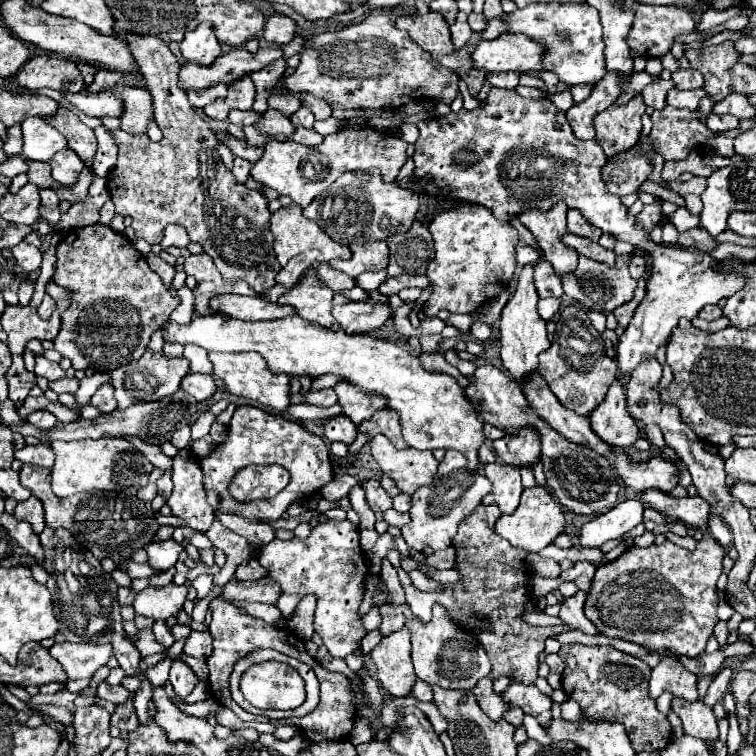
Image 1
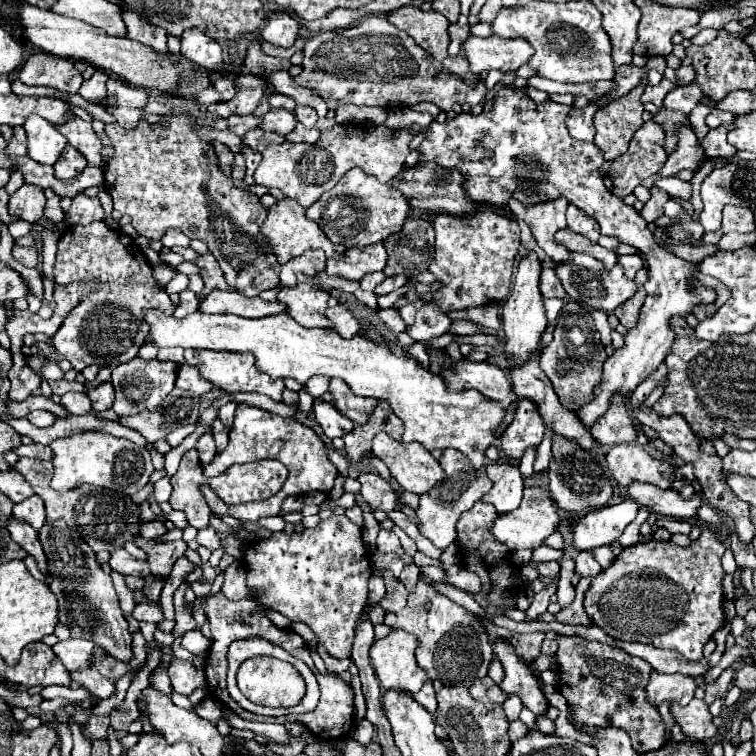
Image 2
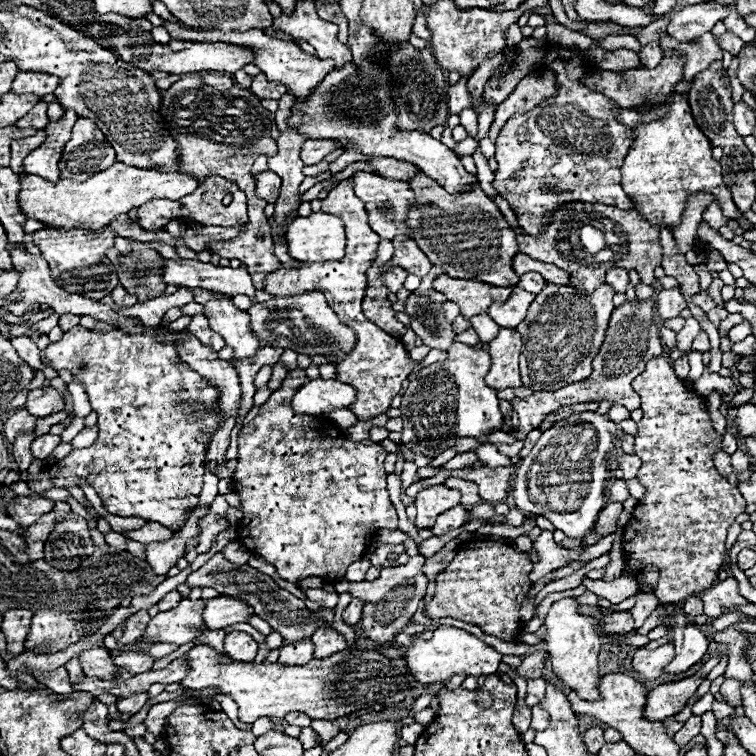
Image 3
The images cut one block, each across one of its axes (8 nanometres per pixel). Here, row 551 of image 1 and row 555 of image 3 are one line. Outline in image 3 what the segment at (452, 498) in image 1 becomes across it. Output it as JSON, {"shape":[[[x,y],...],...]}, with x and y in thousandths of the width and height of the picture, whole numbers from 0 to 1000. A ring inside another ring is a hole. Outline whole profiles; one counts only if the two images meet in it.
{"shape":[[[550,733],[540,741],[540,746],[524,749],[524,751],[505,751],[505,759],[497,770],[444,770],[444,783],[466,783],[471,791],[481,791],[481,810],[476,820],[476,833],[484,844],[500,847],[500,849],[513,849],[519,847],[532,831],[537,828],[537,820],[545,817],[545,812],[553,807],[553,799],[563,783],[566,765],[558,757],[563,743],[563,735]]]}

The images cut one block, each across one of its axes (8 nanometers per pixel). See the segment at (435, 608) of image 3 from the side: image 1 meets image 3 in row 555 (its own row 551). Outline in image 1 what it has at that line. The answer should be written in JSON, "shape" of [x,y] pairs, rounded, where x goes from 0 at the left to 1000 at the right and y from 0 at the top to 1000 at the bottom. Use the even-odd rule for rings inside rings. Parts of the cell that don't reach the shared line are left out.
{"shape":[[[632,667],[606,696],[606,706],[598,714],[598,722],[603,725],[603,754],[611,759],[611,770],[603,775],[590,775],[587,786],[561,786],[556,783],[545,770],[537,770],[537,757],[526,754],[529,759],[529,770],[534,775],[537,783],[537,799],[542,802],[542,807],[561,823],[566,823],[571,817],[571,799],[585,799],[595,807],[595,815],[614,831],[627,833],[635,841],[646,841],[646,868],[651,870],[653,881],[648,889],[648,897],[659,897],[661,892],[667,894],[680,894],[685,899],[696,902],[706,902],[709,899],[709,889],[712,889],[712,865],[720,860],[720,847],[733,836],[730,831],[712,831],[712,828],[698,828],[696,823],[688,820],[690,810],[693,810],[693,799],[701,794],[701,765],[698,765],[698,751],[696,751],[696,735],[698,730],[685,728],[680,722],[675,722],[675,717],[669,717],[667,712],[661,712],[653,704],[653,693],[661,685],[661,675],[659,669],[648,667]]]}

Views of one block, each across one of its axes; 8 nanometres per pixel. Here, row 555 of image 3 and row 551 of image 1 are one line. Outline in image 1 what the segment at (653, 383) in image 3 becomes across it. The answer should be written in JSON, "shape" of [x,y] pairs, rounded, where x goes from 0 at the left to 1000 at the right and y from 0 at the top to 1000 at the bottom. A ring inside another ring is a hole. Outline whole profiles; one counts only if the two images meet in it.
{"shape":[[[931,704],[918,728],[905,728],[884,714],[857,725],[833,722],[820,738],[788,754],[775,791],[775,815],[799,841],[841,849],[857,860],[884,857],[921,870],[931,862],[950,825],[947,770],[955,759],[958,733],[960,725],[939,704]]]}

